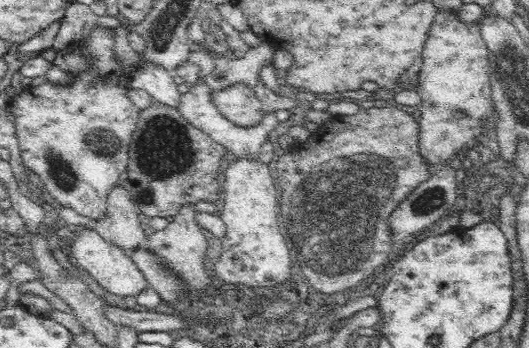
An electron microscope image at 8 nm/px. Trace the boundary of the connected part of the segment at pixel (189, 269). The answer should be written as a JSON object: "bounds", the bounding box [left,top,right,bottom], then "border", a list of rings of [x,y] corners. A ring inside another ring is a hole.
{"bounds":[149,203,210,291],"border":[[[190,203],[184,208],[184,213],[180,213],[178,217],[173,217],[172,225],[168,225],[168,229],[164,231],[156,230],[156,233],[150,237],[149,249],[164,263],[164,269],[170,269],[171,273],[180,275],[186,281],[186,287],[190,291],[202,291],[210,285],[210,277],[204,273],[202,267],[202,259],[206,255],[208,242],[198,226],[196,216],[198,211],[196,204]],[[170,235],[170,239],[166,239]]]}

